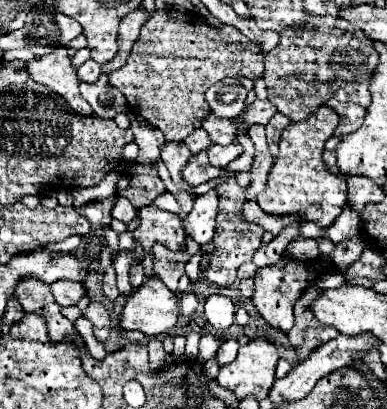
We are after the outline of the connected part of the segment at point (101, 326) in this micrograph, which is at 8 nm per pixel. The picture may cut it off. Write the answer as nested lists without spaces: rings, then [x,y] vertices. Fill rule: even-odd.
[[[98,301],[90,303],[88,309],[84,311],[84,317],[94,323],[94,333],[98,337],[98,341],[106,343],[108,335],[110,335],[110,313],[104,309],[104,305]]]

